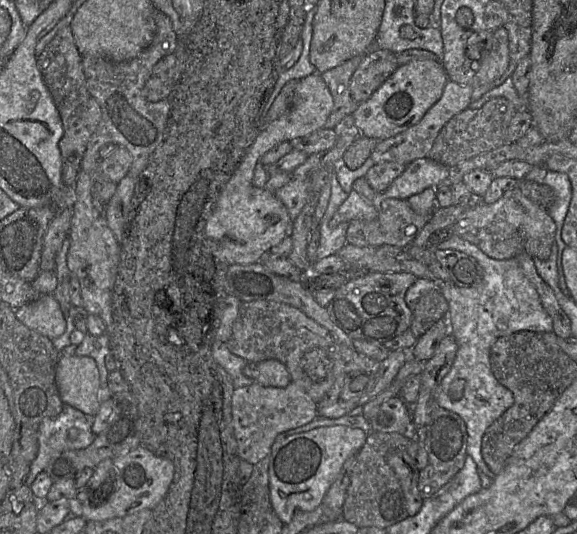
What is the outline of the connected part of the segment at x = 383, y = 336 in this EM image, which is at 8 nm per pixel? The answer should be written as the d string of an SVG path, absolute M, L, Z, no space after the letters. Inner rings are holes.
M369 272L336 289L327 306L333 323L352 340L361 339L383 345L410 330L412 310L407 306L405 295L418 278L410 273Z

